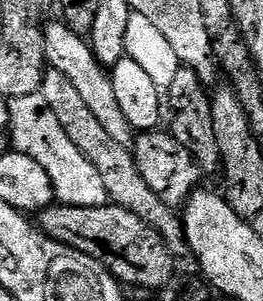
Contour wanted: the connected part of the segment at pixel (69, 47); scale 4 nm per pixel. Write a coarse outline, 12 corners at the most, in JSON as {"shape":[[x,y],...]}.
{"shape":[[61,20],[42,36],[47,67],[72,88],[123,144],[130,121],[107,67],[89,41]]}

